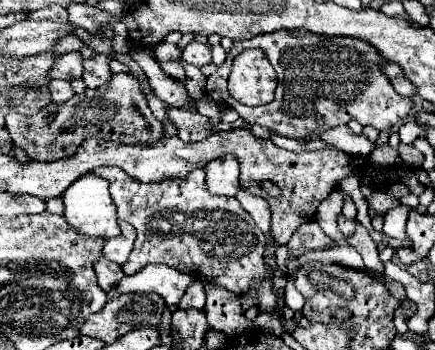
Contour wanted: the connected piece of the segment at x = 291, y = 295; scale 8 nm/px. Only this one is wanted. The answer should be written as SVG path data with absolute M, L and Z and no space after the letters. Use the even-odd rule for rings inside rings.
M288 271L287 275L288 275L288 283L285 288L286 305L294 312L297 312L302 310L305 303L305 298L294 287L295 273L290 273L290 271Z

